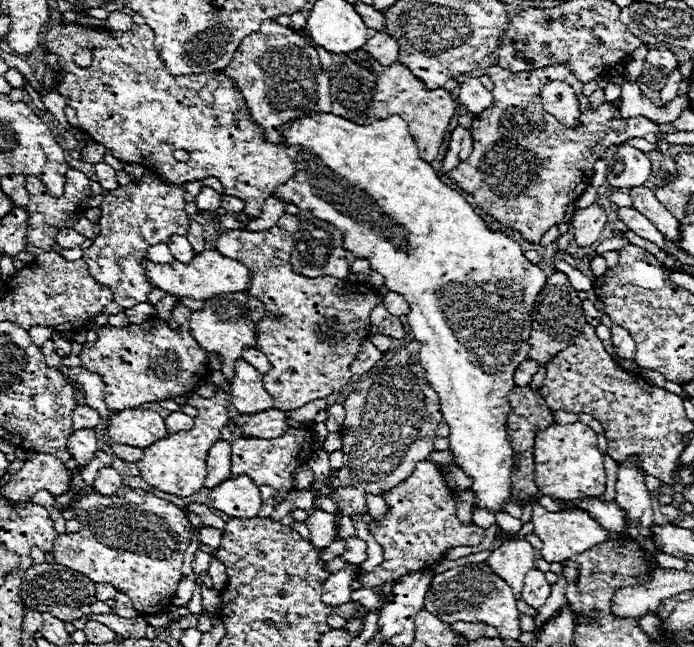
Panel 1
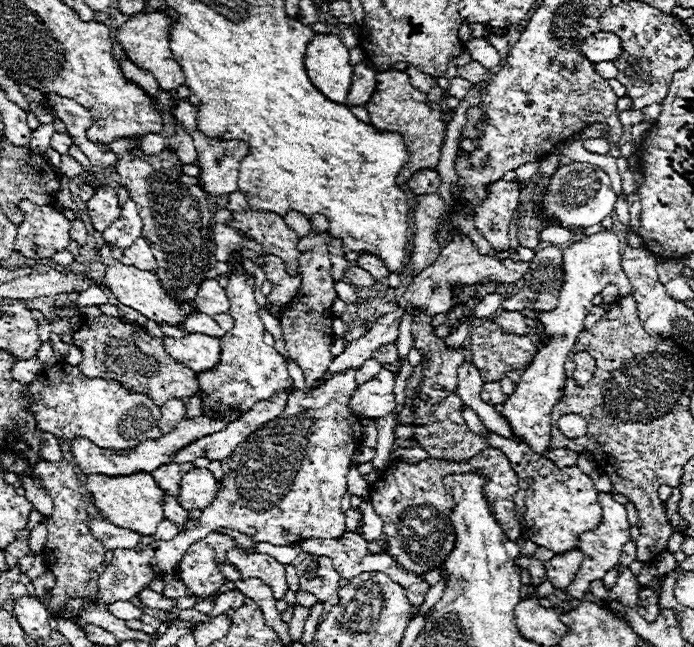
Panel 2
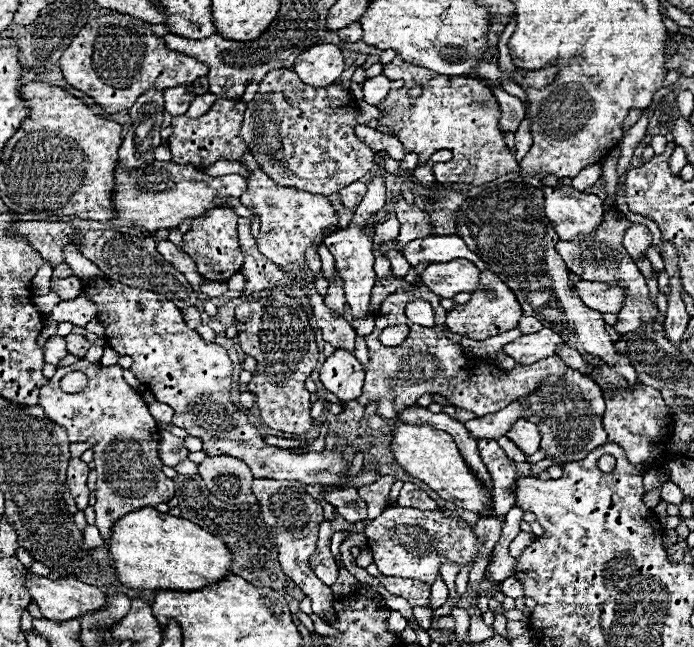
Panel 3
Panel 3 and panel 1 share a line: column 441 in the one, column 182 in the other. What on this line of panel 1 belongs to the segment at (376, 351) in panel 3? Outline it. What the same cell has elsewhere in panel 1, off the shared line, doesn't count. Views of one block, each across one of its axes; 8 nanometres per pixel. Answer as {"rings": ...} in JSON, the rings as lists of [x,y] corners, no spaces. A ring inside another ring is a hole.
{"rings":[[[174,304],[170,316],[180,322],[178,330],[170,330],[166,320],[148,318],[140,326],[102,326],[98,328],[96,342],[86,342],[82,346],[80,360],[86,370],[104,378],[104,402],[110,410],[134,408],[146,402],[182,396],[198,386],[198,382],[208,374],[208,352],[202,350],[190,334],[190,314],[192,310],[188,306]]]}

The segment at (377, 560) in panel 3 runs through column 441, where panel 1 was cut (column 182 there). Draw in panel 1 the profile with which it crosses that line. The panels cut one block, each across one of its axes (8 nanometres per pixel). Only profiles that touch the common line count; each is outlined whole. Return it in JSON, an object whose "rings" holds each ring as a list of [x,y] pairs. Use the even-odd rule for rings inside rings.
{"rings":[[[122,488],[118,496],[88,492],[74,506],[84,524],[74,534],[60,534],[54,542],[54,560],[86,574],[90,580],[110,582],[132,598],[142,614],[158,614],[170,606],[170,596],[182,578],[182,556],[192,544],[194,526],[184,510],[140,488]]]}

